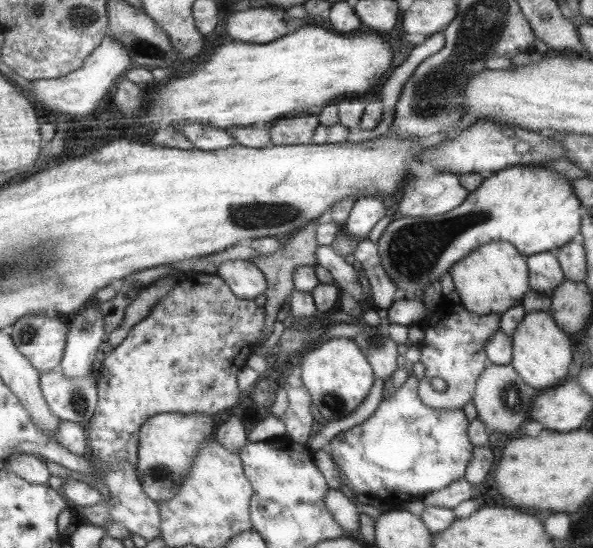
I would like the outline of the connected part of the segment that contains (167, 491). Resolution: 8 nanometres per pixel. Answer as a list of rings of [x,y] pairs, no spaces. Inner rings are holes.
[[[163,413],[149,419],[141,430],[140,464],[141,480],[147,494],[153,500],[161,502],[173,499],[181,492],[181,487],[191,474],[194,461],[201,453],[207,439],[216,436],[219,428],[219,417],[213,414]]]

